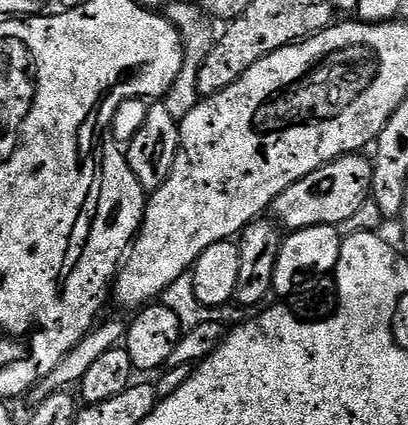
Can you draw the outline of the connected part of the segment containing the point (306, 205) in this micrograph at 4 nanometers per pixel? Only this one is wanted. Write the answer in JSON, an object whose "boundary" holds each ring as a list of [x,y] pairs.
{"boundary":[[[345,154],[339,160],[323,164],[318,170],[306,174],[298,182],[294,182],[278,198],[270,209],[271,215],[285,229],[295,230],[306,226],[322,226],[344,223],[363,206],[372,191],[372,161],[364,154]]]}

